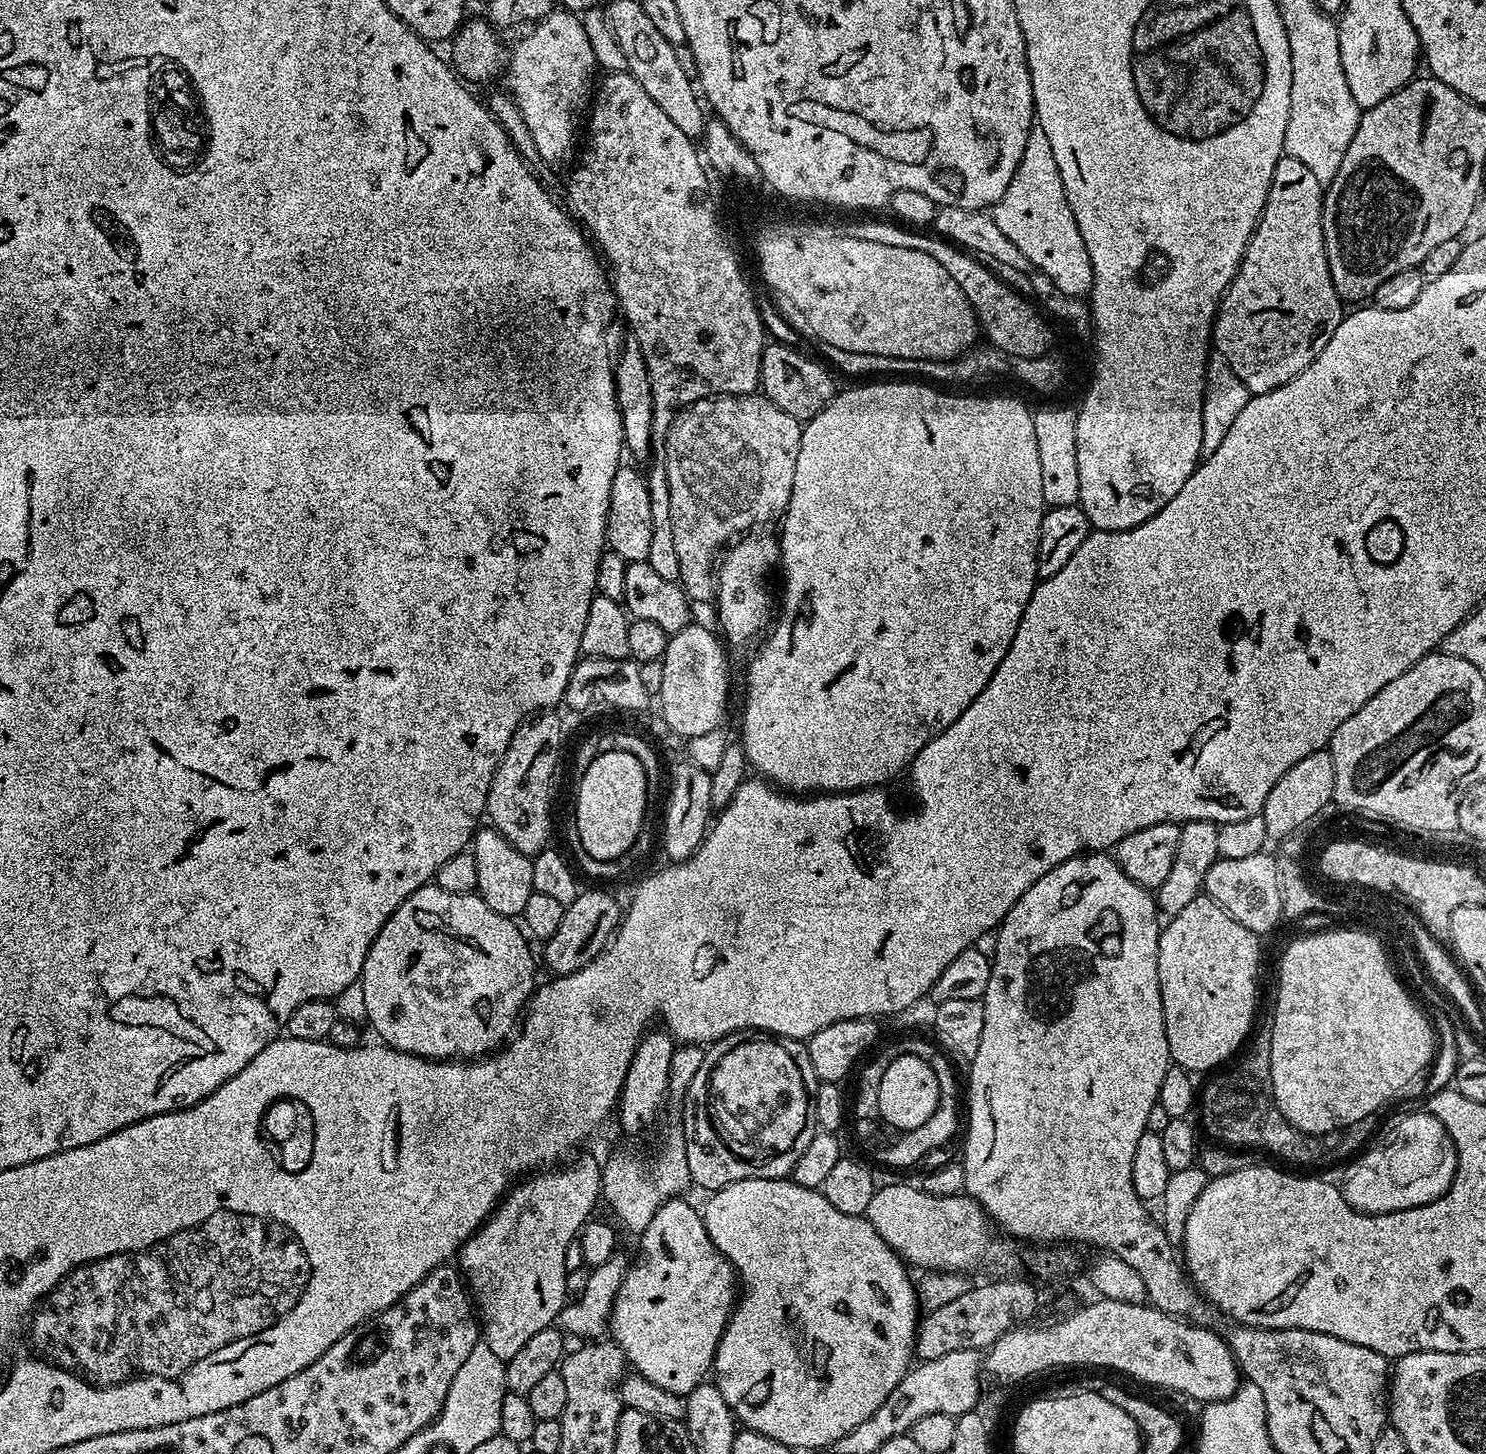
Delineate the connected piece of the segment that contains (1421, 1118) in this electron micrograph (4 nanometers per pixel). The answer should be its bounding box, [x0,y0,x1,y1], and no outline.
[1340,1110,1459,1215]

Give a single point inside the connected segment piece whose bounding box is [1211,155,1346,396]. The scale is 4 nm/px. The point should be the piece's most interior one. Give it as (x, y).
(1277, 314)

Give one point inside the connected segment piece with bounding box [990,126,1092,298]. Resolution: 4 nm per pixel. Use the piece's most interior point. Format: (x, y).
(1034, 214)

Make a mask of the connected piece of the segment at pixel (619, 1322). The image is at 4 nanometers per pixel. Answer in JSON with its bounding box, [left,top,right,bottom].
[610,1198,738,1397]

